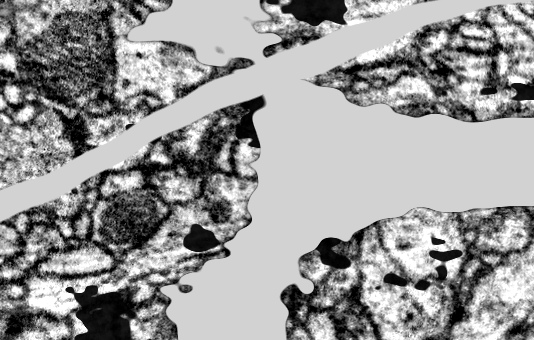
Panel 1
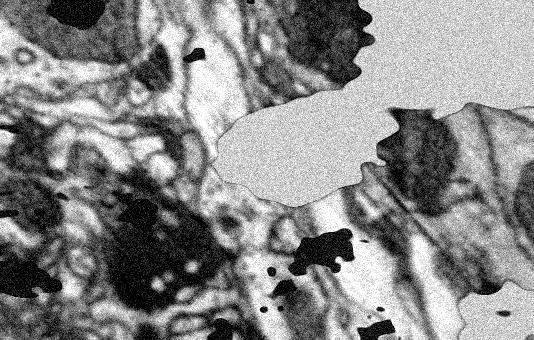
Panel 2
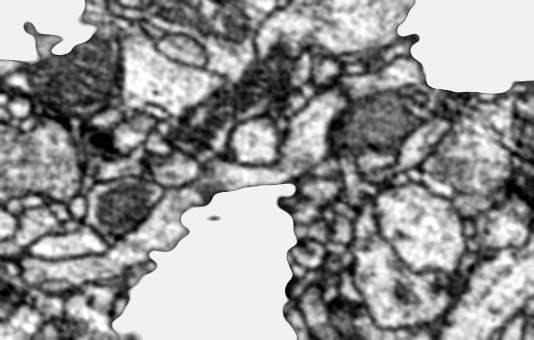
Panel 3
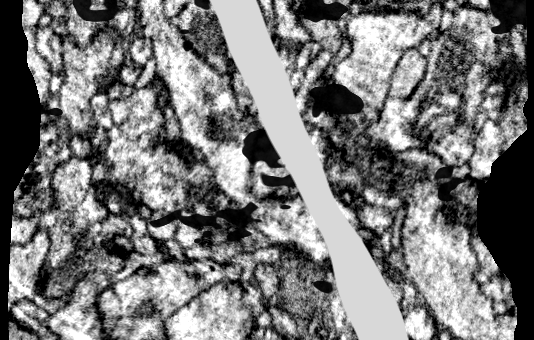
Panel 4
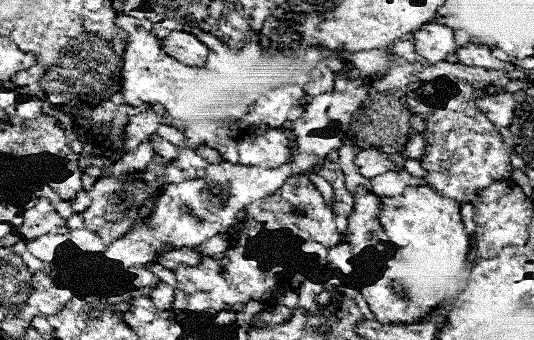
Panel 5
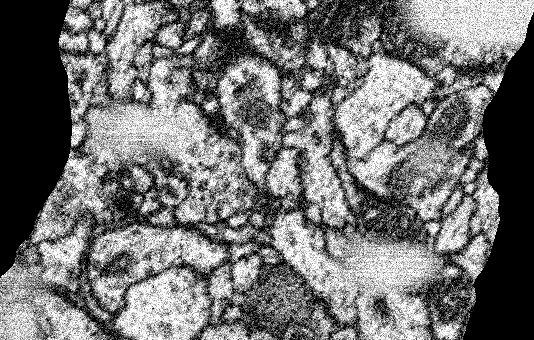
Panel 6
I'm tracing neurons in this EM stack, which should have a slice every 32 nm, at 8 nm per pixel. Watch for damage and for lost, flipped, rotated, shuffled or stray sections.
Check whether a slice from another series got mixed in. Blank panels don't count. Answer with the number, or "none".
2

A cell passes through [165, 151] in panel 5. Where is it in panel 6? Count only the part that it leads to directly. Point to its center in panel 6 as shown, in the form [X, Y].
[309, 81]

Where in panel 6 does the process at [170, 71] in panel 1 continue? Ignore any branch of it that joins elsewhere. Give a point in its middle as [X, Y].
[391, 83]

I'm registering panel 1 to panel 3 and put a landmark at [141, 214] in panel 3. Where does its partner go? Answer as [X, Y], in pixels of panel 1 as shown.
[147, 229]

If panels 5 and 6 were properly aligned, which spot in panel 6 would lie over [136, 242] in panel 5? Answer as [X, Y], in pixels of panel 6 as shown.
[233, 24]

